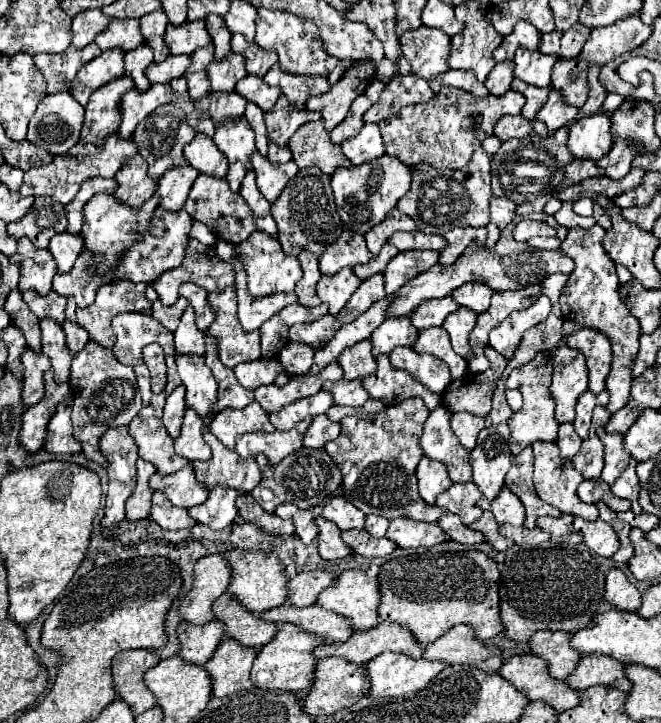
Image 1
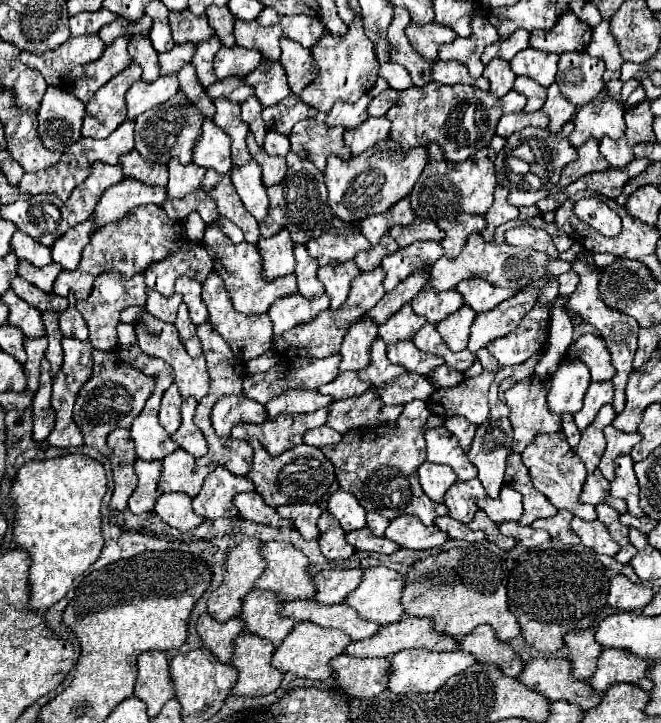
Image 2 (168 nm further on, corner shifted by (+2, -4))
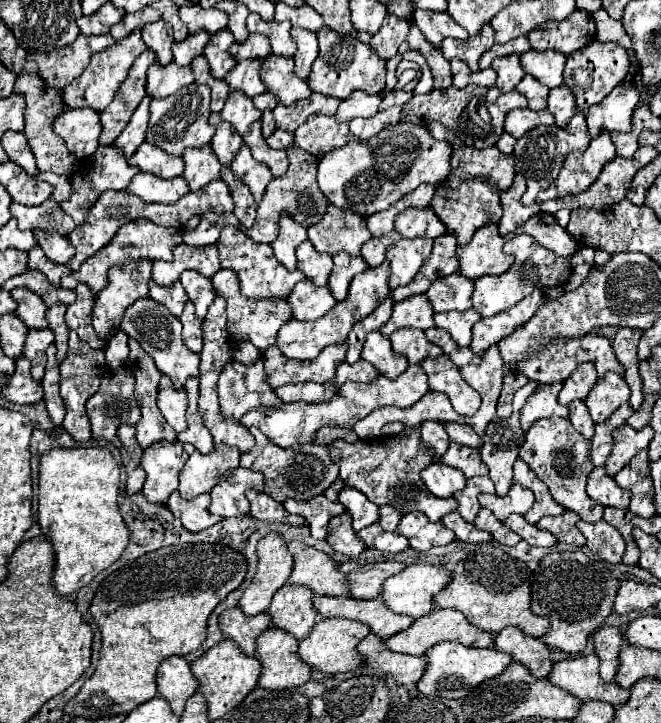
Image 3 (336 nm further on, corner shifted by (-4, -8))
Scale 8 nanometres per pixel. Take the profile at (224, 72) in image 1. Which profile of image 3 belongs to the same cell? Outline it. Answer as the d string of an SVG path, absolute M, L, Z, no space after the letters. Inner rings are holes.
M250 35L246 43L234 43L230 47L230 53L236 61L266 59L270 55L270 41L266 39L266 35Z

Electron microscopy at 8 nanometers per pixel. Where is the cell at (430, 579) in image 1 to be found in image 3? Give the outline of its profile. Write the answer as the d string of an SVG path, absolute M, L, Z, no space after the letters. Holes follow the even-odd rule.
M486 545L480 547L478 555L474 555L472 561L464 559L458 561L454 569L454 577L450 581L450 587L442 589L436 597L436 607L452 607L458 609L474 623L476 627L498 633L508 625L516 625L524 629L528 635L542 637L550 629L550 621L546 617L540 617L532 613L530 609L530 569L524 561L510 557L502 547L498 545Z

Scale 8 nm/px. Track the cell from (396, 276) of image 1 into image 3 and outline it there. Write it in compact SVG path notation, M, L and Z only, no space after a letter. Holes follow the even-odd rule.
M400 239L398 243L394 243L386 257L390 261L390 289L396 289L400 285L408 285L414 275L418 273L418 269L422 267L422 263L426 261L426 257L432 251L432 239Z

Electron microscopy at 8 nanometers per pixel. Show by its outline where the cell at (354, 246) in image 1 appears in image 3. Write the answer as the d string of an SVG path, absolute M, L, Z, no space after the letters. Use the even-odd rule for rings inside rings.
M328 205L324 217L308 227L308 239L312 241L314 249L318 249L320 253L330 253L336 255L338 251L346 251L350 255L360 255L360 247L370 239L370 231L366 227L366 219L362 215L356 215L354 211L346 211L342 207L334 207Z

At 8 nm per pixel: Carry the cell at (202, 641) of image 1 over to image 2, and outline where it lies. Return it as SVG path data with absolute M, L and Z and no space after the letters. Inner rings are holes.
M204 613L196 621L196 631L204 643L204 649L208 649L220 663L228 663L232 657L232 643L236 635L244 631L244 623L238 617L226 623L218 623Z

